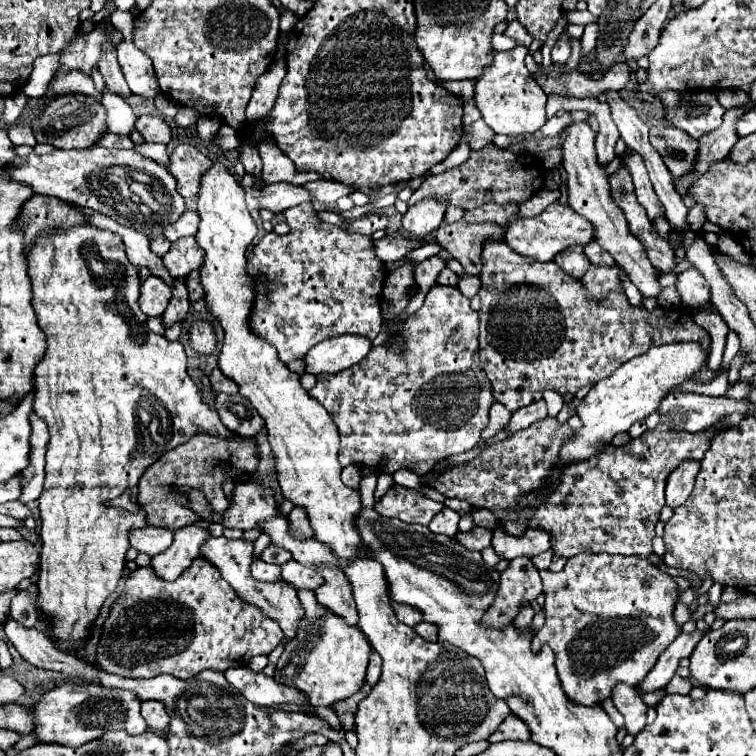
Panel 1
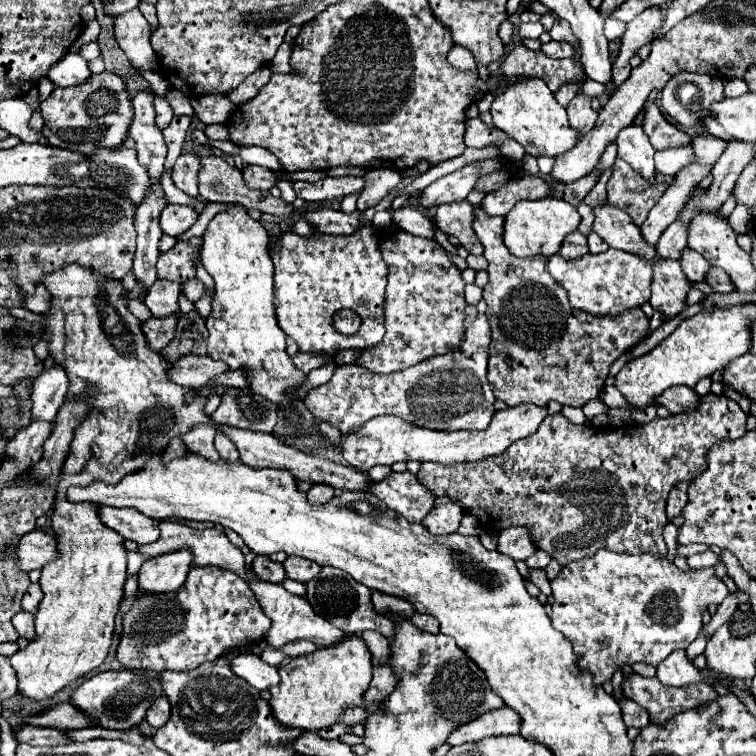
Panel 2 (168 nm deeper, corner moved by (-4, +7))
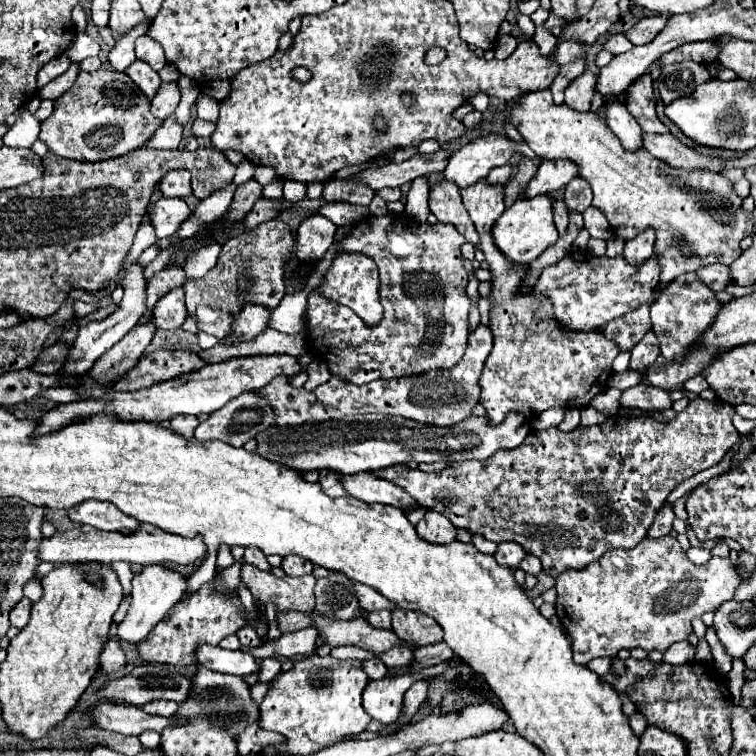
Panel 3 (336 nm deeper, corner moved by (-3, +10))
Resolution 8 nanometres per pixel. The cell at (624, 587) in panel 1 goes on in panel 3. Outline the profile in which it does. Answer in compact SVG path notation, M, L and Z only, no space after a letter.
M645 537L635 549L613 549L585 569L559 573L555 583L555 605L559 623L563 629L567 629L573 641L573 659L587 665L595 657L617 657L621 649L641 647L645 651L657 649L665 653L669 645L677 641L687 641L693 633L691 621L707 611L715 611L721 603L729 601L739 583L741 579L729 559L711 557L711 561L705 565L693 565L681 551L675 537Z

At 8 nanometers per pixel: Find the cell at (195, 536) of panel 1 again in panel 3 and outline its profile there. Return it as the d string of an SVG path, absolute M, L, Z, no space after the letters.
M145 565L141 573L133 577L131 591L131 607L125 619L117 625L117 635L129 643L139 643L147 637L147 633L167 615L171 605L175 605L187 591L187 577L179 577L175 569L167 569L163 565Z

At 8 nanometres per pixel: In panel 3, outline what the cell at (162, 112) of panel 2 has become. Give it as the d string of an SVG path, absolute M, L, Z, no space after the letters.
M161 83L155 99L151 101L151 113L165 121L167 117L171 117L177 109L177 103L179 103L179 87L177 83Z

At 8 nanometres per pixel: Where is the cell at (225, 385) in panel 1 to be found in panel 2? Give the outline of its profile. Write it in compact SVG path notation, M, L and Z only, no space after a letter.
M186 354L180 360L172 362L168 370L168 378L186 388L200 388L210 384L212 378L224 374L228 370L226 364L212 360L210 356L194 356Z

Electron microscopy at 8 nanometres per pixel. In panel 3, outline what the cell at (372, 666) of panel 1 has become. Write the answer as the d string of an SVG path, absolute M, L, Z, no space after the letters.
M373 611L367 615L367 621L375 629L391 629L391 611Z

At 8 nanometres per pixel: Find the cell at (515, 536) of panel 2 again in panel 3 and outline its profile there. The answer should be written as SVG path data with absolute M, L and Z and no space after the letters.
M503 541L503 543L499 543L495 559L497 559L499 565L507 565L511 569L517 569L519 561L523 561L525 555L527 555L525 549L521 545L515 545L515 541L511 541L511 543Z

